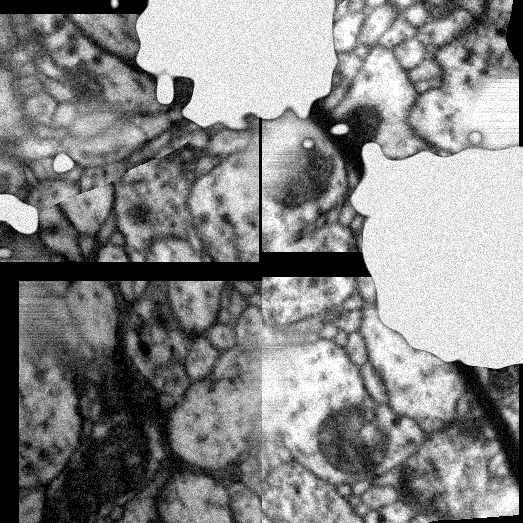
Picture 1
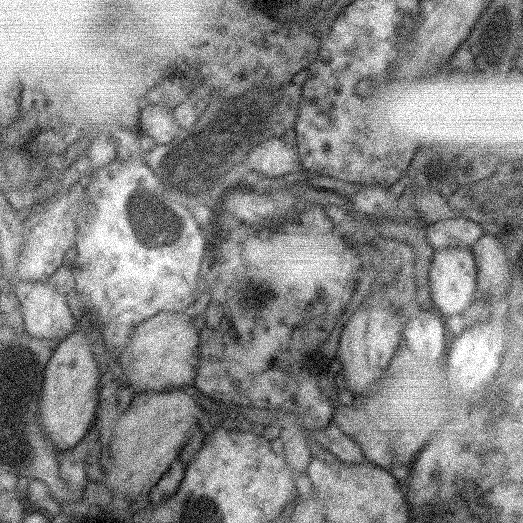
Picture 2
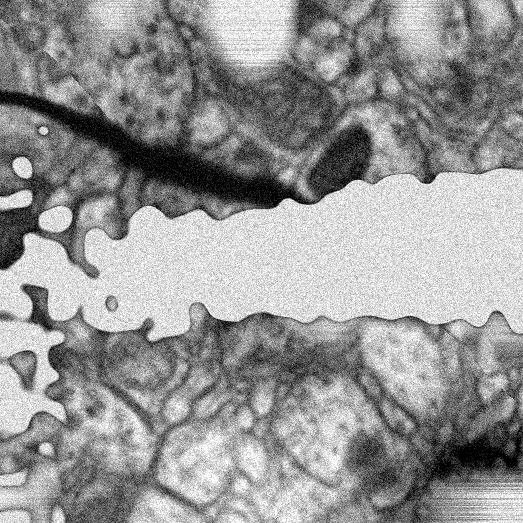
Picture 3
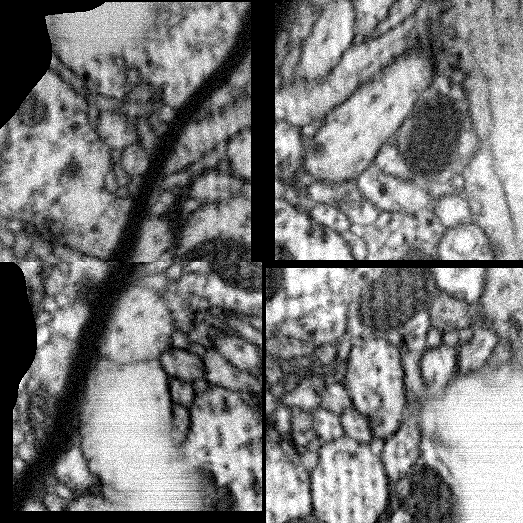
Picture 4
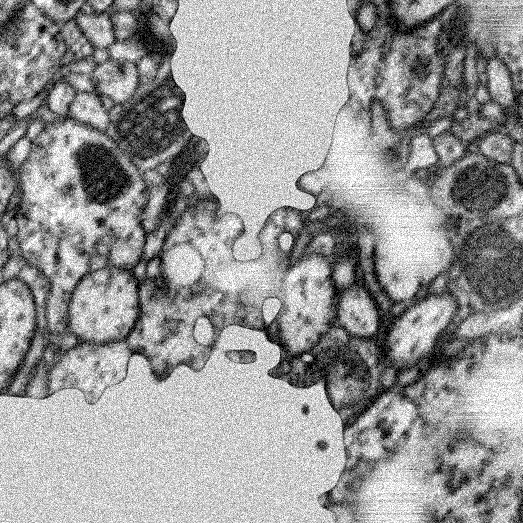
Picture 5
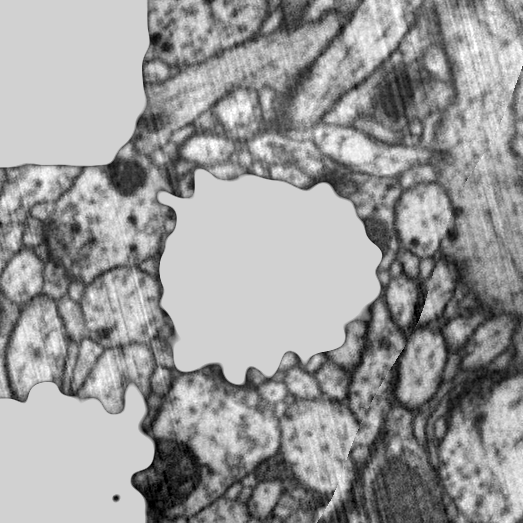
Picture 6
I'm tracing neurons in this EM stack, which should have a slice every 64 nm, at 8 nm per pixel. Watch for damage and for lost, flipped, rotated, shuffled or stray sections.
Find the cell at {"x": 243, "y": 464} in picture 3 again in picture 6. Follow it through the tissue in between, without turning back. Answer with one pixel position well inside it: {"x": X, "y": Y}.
{"x": 265, "y": 495}

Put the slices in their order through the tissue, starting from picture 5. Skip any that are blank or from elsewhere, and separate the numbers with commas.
5, 3, 2, 1, 6, 4

